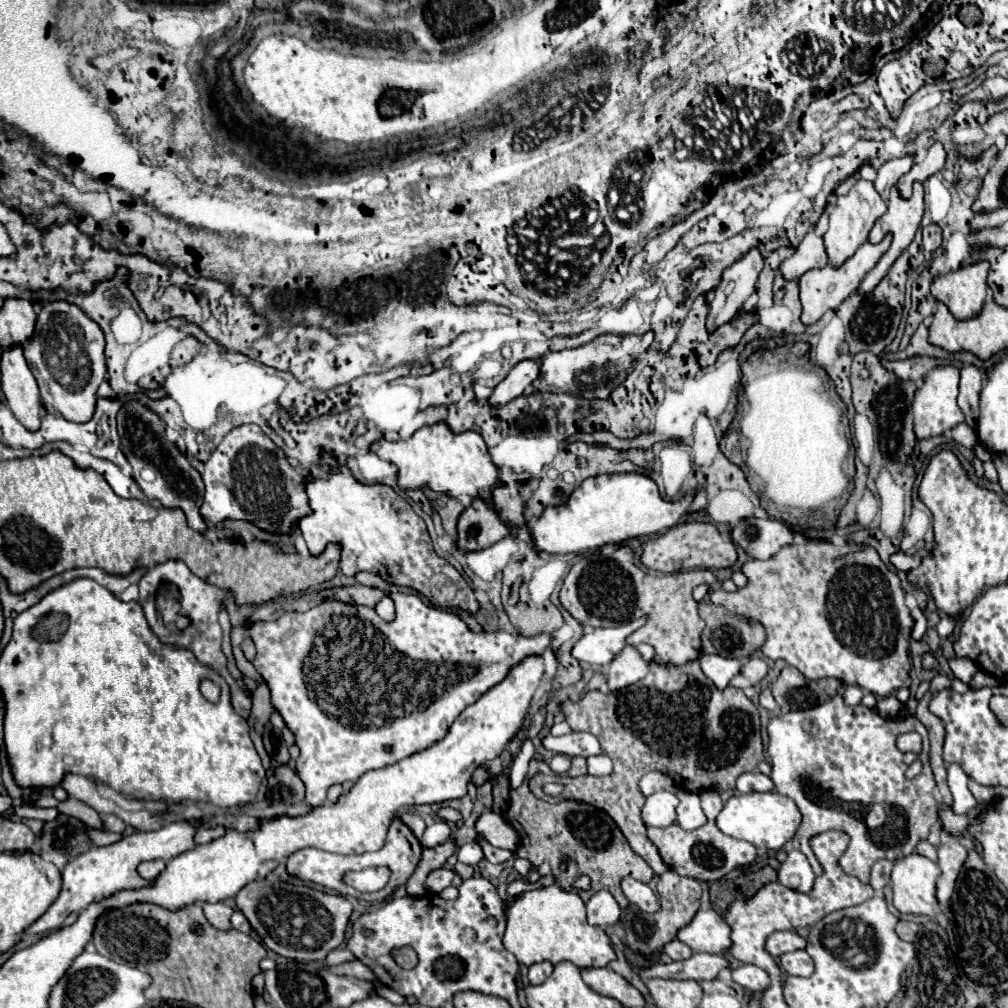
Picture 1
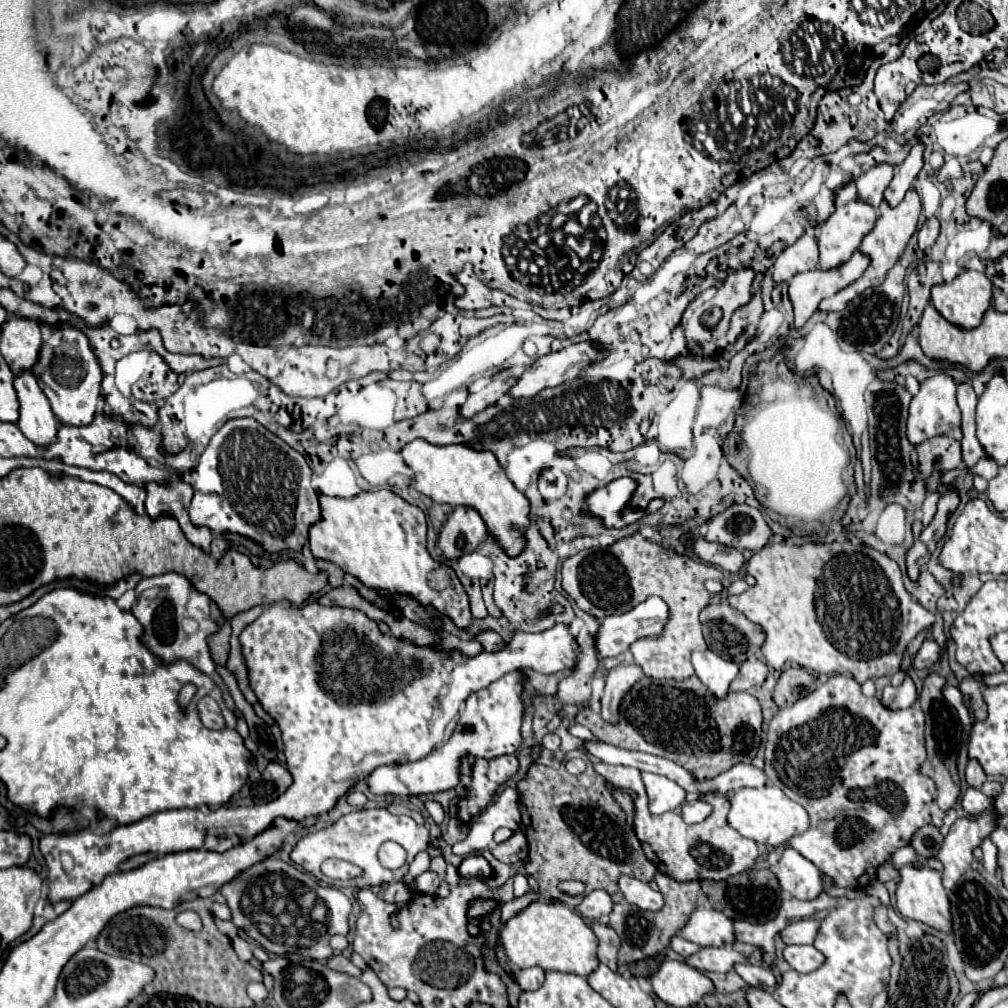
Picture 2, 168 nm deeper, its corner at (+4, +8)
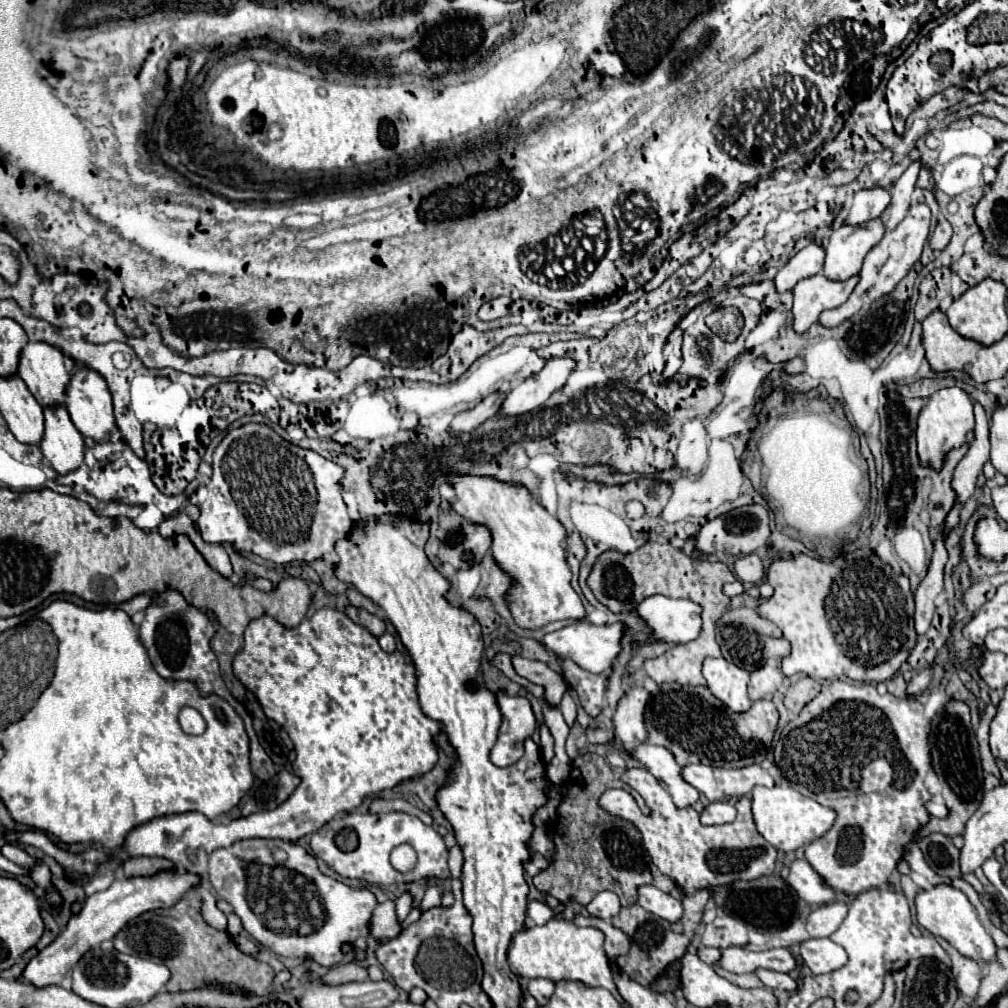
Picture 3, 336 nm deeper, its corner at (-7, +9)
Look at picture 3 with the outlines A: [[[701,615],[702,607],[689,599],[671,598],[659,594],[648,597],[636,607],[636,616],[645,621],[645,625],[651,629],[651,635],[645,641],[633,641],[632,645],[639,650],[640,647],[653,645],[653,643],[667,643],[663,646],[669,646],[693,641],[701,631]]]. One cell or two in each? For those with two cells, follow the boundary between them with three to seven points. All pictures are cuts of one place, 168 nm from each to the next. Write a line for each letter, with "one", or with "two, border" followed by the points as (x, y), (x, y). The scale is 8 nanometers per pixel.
A: one

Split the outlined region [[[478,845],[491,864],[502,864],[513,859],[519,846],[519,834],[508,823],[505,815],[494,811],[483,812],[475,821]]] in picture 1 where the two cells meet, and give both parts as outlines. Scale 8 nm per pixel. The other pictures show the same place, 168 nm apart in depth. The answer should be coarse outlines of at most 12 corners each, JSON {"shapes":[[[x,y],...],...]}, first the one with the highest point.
{"shapes":[[[483,812],[475,832],[492,846],[518,850],[518,831],[505,815]],[[478,837],[478,845],[486,860],[500,865],[513,859],[509,850],[492,846],[485,838]]]}

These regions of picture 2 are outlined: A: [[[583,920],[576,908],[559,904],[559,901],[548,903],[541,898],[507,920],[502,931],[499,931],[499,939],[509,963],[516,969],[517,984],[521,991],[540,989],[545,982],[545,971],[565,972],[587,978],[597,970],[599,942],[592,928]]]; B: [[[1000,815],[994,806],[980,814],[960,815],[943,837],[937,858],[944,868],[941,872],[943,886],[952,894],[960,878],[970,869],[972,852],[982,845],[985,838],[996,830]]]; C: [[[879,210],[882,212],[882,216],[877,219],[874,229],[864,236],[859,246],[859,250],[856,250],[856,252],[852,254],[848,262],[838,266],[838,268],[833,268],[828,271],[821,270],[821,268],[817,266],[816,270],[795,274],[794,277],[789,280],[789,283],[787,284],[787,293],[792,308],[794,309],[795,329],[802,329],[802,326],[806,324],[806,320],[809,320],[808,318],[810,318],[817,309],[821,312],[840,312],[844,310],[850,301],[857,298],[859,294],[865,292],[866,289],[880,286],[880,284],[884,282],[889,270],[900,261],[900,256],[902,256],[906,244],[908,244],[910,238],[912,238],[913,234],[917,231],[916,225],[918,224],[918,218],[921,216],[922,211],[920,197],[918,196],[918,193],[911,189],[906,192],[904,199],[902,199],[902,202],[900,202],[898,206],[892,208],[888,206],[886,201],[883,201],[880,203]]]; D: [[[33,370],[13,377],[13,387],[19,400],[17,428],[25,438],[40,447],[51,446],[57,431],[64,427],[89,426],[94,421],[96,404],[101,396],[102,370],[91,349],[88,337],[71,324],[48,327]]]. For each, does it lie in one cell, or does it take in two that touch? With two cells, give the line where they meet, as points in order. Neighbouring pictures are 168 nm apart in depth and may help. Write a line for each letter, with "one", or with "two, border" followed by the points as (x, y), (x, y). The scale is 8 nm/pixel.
A: two, border (516, 970), (535, 965), (544, 971)
B: one
C: two, border (858, 250), (869, 260), (868, 267), (858, 279), (825, 298), (818, 305), (819, 308)
D: two, border (31, 370), (32, 375), (49, 402), (51, 411), (62, 426)

